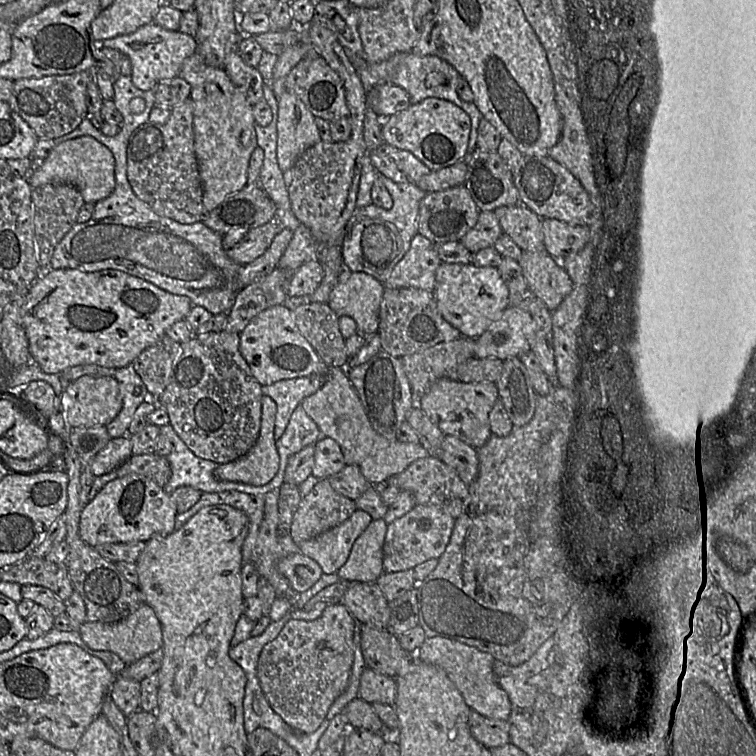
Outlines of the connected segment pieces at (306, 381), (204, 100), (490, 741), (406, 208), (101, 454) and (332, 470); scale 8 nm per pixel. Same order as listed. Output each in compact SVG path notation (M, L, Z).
M310 375L277 381L262 386L262 393L276 404L274 436L280 438L284 433L293 411L303 399L314 394L326 381L325 375Z
M196 52L184 60L178 75L191 86L190 99L194 104L194 149L203 186L203 206L210 212L228 195L240 191L248 184L250 158L258 147L255 131L258 124L253 115L253 105L246 100L226 72L222 68L208 66Z
M471 710L468 724L472 736L490 750L510 743L507 721L490 719Z
M378 172L377 178L390 193L393 205L389 209L374 203L357 207L346 225L341 256L350 271L369 274L384 283L418 233L420 203L427 193L415 183L396 183Z
M125 435L111 438L107 445L94 456L91 471L95 477L115 470L133 455L130 437Z
M322 436L314 445L314 464L311 475L318 479L329 478L346 466L339 444L330 437Z

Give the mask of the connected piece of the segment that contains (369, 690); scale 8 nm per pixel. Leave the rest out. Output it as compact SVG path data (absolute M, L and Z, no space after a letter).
M365 668L359 685L358 698L368 703L393 705L397 695L396 679Z

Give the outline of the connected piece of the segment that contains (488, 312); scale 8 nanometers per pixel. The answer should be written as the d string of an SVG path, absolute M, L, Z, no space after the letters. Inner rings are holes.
M472 262L441 263L436 272L433 294L443 318L463 337L476 339L509 306L509 290L497 267L479 267Z

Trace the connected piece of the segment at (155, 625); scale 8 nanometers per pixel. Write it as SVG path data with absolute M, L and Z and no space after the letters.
M147 603L126 618L112 623L90 622L82 623L78 632L83 642L93 650L110 651L116 654L127 665L162 648L163 638L161 624L155 611Z

